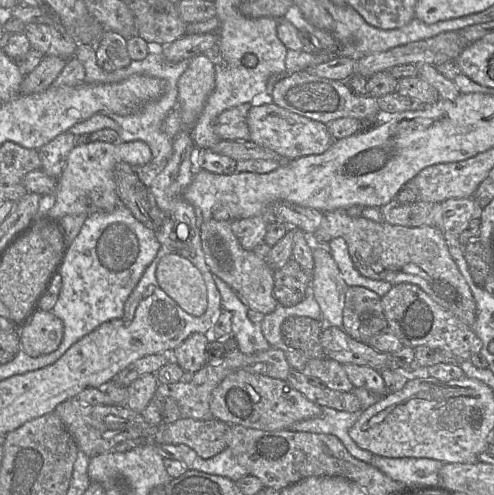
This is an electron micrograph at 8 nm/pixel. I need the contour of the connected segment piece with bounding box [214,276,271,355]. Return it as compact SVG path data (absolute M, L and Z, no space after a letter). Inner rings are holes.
M214 276L221 296L222 308L231 312L231 335L235 338L238 350L251 355L271 348L263 335L261 325L248 318L249 308L242 302L238 294L222 279Z

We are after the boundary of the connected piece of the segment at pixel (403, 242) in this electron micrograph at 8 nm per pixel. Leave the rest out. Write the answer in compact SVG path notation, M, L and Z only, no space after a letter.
M345 209L323 213L319 228L310 236L316 245L327 245L334 238L343 238L348 246L350 257L356 269L365 277L384 280L392 285L411 283L418 285L431 299L443 308L452 312L470 328L476 321L477 307L469 285L460 273L448 250L448 239L435 226L406 227L392 225L387 222L375 222L363 216L352 217Z

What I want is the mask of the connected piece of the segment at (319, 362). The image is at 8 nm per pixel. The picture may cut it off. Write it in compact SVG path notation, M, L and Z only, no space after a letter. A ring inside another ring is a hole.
M327 357L308 359L302 372L312 381L323 384L331 390L349 392L354 388L343 365Z

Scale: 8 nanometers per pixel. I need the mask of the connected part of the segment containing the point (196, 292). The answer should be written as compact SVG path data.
M177 253L165 255L158 263L156 279L163 291L188 314L204 314L208 304L205 281L200 271Z

